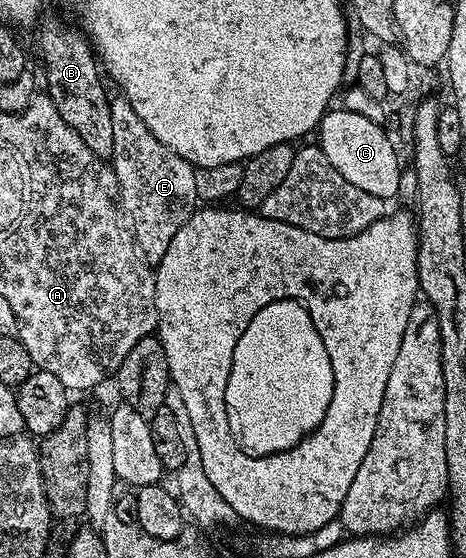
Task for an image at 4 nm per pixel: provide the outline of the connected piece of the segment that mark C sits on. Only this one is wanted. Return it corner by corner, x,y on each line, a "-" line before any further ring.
345,110
327,111
322,123
316,129
317,147
322,149
324,158
352,182
352,186
360,186
368,194
376,194
376,198
390,202
402,188
402,164
398,161
398,152
390,141
391,133
376,122
368,122
360,114
352,114

